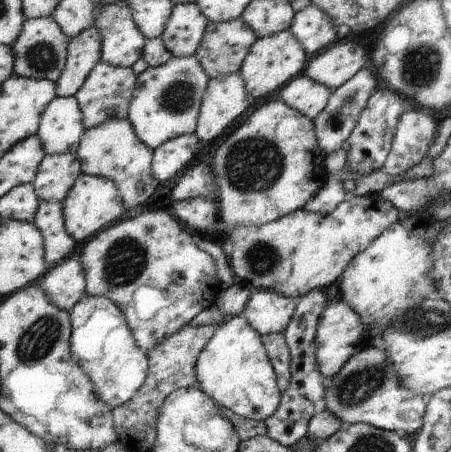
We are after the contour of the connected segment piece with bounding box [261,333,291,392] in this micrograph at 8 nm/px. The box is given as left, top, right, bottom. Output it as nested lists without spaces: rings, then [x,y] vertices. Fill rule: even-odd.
[[[284,334],[264,335],[261,338],[262,345],[266,350],[268,361],[274,368],[280,391],[290,386],[290,350],[284,339]]]

